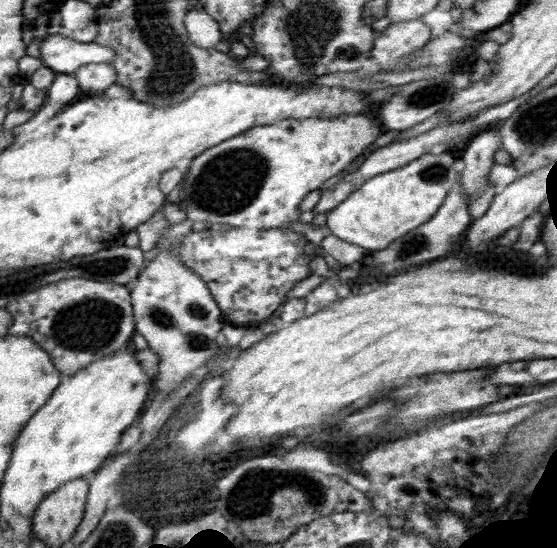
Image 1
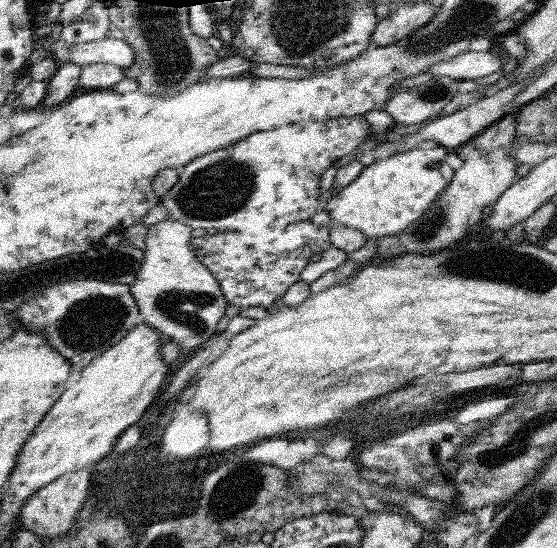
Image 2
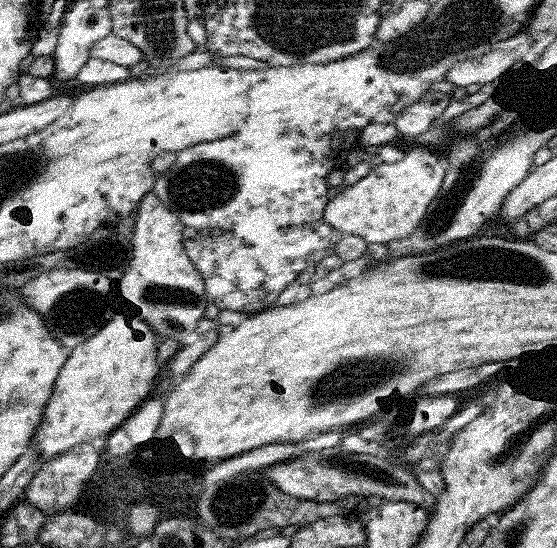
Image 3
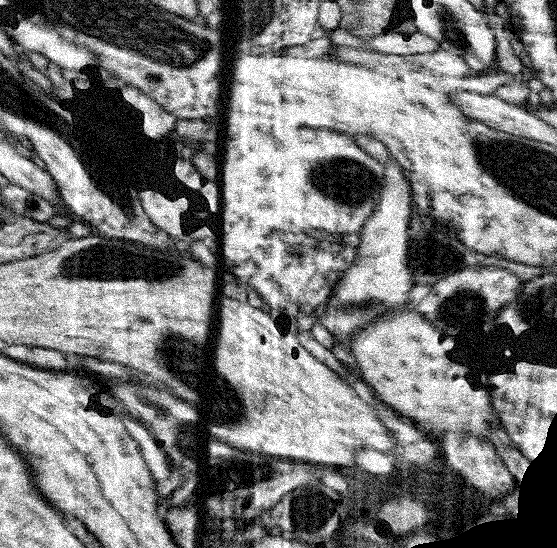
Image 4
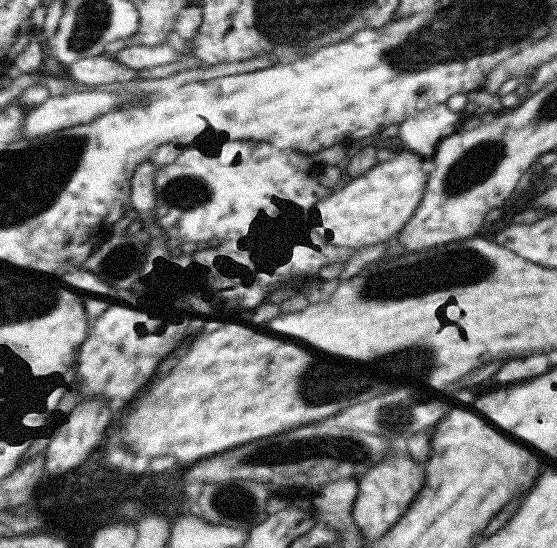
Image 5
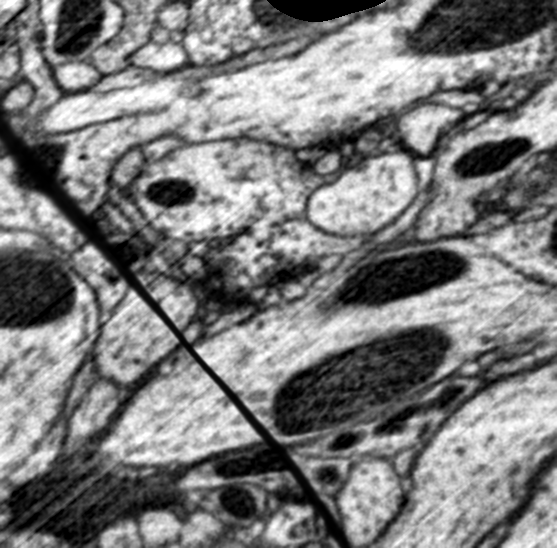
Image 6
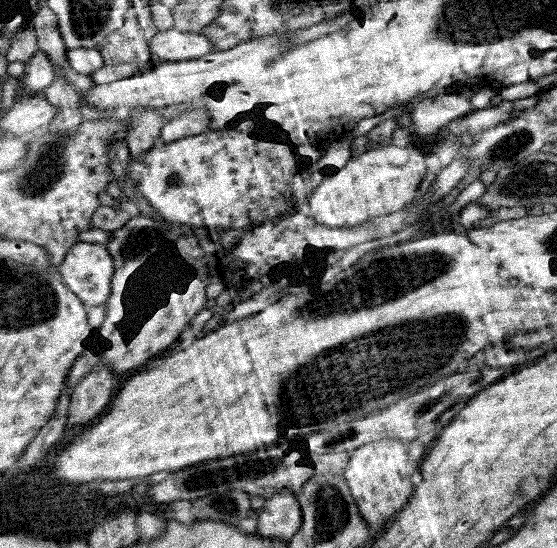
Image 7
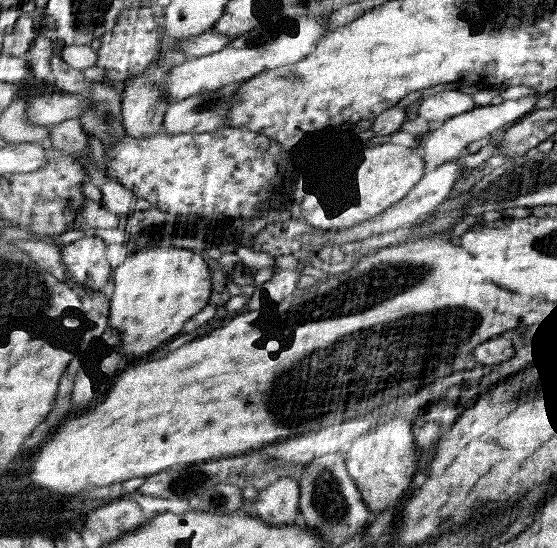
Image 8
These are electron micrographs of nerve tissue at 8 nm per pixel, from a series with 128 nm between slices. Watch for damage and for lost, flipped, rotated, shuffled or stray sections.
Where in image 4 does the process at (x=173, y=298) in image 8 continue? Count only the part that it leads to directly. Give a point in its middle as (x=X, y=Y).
(x=425, y=378)

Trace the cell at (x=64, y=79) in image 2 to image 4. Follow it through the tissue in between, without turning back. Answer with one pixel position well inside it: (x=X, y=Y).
(x=441, y=13)

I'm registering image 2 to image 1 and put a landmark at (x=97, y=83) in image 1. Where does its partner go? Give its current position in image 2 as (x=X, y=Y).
(x=99, y=83)

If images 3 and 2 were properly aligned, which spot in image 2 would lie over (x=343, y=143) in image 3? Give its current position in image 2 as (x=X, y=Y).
(x=342, y=134)

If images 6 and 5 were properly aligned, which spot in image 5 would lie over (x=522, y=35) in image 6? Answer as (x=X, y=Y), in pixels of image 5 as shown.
(x=524, y=38)

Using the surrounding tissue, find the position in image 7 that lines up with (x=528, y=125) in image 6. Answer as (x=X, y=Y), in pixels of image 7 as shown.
(x=535, y=120)

